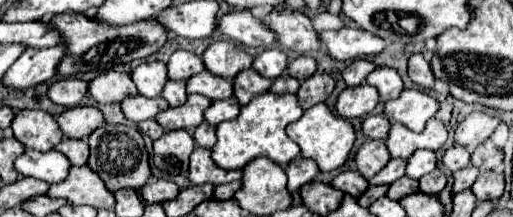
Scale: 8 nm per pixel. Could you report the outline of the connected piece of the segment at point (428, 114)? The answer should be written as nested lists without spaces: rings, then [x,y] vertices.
[[[402,90],[400,98],[384,104],[384,116],[390,122],[402,122],[414,132],[422,132],[426,122],[440,110],[440,102],[422,90]]]

